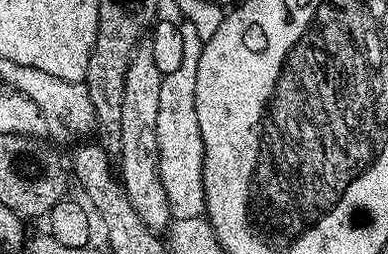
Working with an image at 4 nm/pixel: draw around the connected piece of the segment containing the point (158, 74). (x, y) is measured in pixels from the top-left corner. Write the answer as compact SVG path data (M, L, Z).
M140 45L136 47L135 55L129 61L129 69L125 73L125 105L121 107L121 125L123 136L121 137L121 141L119 142L119 150L117 152L117 157L120 157L121 159L120 163L118 159L118 168L120 165L120 167L123 169L123 175L121 171L121 182L123 189L127 192L127 196L129 197L129 201L133 205L133 209L137 209L137 217L141 217L141 221L145 221L147 228L149 228L150 231L154 231L156 233L166 232L173 222L171 206L169 205L169 197L165 193L165 185L163 184L161 177L159 176L159 138L157 137L157 113L158 110L161 109L161 85L163 84L163 76L163 72L157 67L156 61L154 61L154 55L151 52L150 46Z

